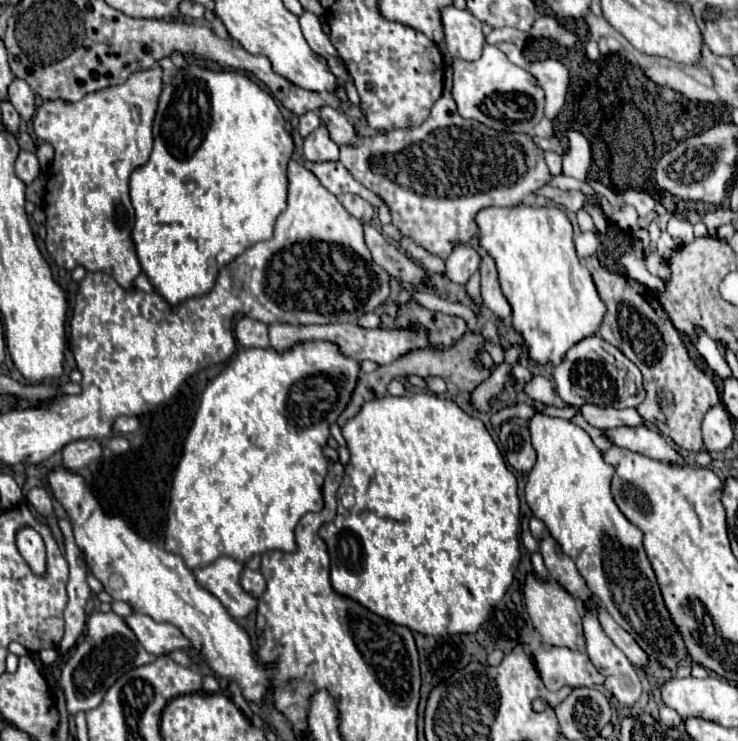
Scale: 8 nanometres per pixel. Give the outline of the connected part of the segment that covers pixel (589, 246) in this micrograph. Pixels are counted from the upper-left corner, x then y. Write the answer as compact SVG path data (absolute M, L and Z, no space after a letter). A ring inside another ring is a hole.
M582 232L578 238L576 238L576 252L578 252L578 258L584 262L584 258L596 254L598 250L598 236L596 232Z

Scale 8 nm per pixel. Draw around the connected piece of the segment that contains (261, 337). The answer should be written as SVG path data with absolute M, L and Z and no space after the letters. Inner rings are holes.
M238 320L234 336L236 336L236 342L246 348L268 346L268 326L258 320Z

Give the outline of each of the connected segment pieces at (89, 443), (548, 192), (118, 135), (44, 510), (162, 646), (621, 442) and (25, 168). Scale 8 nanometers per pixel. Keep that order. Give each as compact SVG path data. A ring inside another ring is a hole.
M94 438L76 440L62 448L62 464L74 472L88 466L92 460L100 458L100 454L102 454L102 448Z
M542 186L536 194L542 194L542 196L550 198L552 202L556 202L562 208L572 210L572 212L578 212L586 202L598 204L598 198L596 196L586 196L584 192L562 192L562 190L554 188L554 186Z
M146 68L146 70L138 70L136 74L130 74L130 78L120 84L120 86L108 86L108 90L98 90L96 94L86 94L82 100L78 102L66 102L66 100L52 100L52 102L44 102L32 122L34 122L34 132L38 138L50 142L56 150L54 154L54 162L52 162L52 174L48 178L48 186L46 186L46 206L44 206L44 212L46 212L46 250L50 252L50 256L54 258L54 262L60 266L60 268L66 268L66 270L74 270L76 266L84 266L86 270L90 272L98 272L102 268L102 272L106 274L112 274L112 278L122 286L122 288L132 288L132 282L134 278L140 274L140 262L136 258L136 250L134 250L134 242L130 238L130 232L132 232L132 204L130 204L130 194L128 194L128 178L132 174L132 170L136 170L138 166L146 164L148 162L148 156L150 156L150 150L152 150L152 120L154 120L154 114L156 114L156 106L158 106L158 96L162 92L162 70L160 68Z
M32 488L22 500L32 504L42 516L50 516L50 512L52 512L52 498L46 488Z
M134 612L126 618L126 624L134 630L140 644L154 656L162 656L162 654L170 654L174 650L190 648L188 638L176 626L154 622L146 614Z
M618 426L612 430L604 430L604 436L608 436L608 440L614 446L628 448L628 450L644 454L648 458L672 460L672 462L684 464L682 456L666 444L664 436L654 430L648 430L646 426Z
M20 150L20 156L16 160L16 176L26 184L30 184L38 176L38 172L40 172L40 164L36 154L28 150Z

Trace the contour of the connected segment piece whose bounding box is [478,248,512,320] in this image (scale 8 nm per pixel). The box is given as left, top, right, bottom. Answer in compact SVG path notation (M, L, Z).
M482 248L478 250L482 254L482 264L480 264L480 274L482 274L482 288L480 288L480 294L482 294L482 300L484 300L484 306L490 308L498 318L510 318L512 314L512 308L508 304L508 300L504 298L502 290L500 290L500 284L498 284L498 274L496 274L496 266L494 266L494 260L490 254L486 254Z

